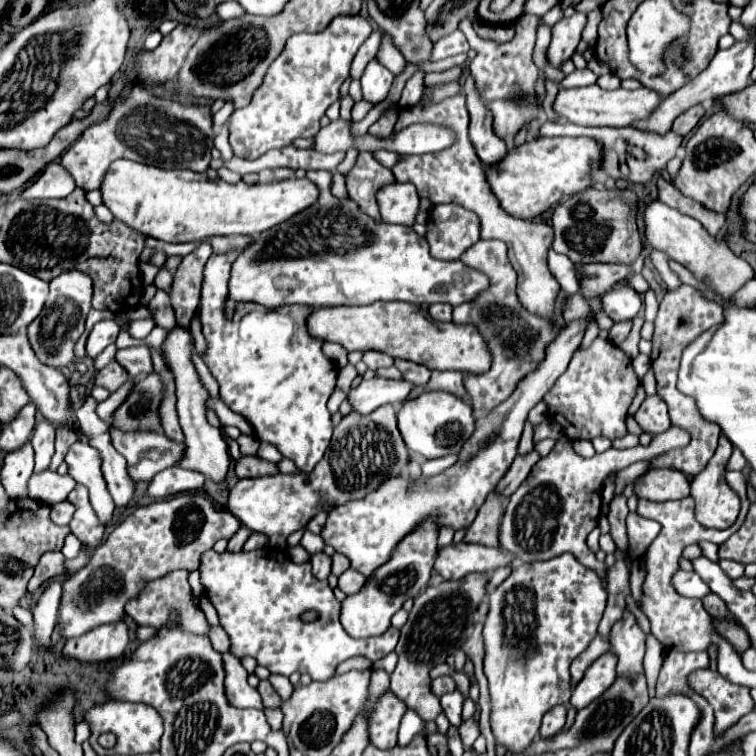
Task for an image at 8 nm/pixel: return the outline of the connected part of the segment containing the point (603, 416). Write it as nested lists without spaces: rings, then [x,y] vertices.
[[[596,337],[590,347],[576,349],[566,373],[556,379],[548,395],[544,395],[544,403],[548,407],[550,417],[560,423],[568,439],[616,439],[628,433],[626,413],[636,395],[638,385],[640,381],[634,375],[630,357],[622,349],[612,345],[608,339]]]

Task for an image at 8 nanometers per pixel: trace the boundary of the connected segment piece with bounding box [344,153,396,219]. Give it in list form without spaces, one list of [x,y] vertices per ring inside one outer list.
[[[360,153],[356,157],[354,167],[344,173],[348,183],[348,195],[360,205],[364,213],[368,213],[374,219],[380,219],[378,203],[376,203],[376,191],[382,185],[396,183],[390,169],[386,169],[372,153]]]

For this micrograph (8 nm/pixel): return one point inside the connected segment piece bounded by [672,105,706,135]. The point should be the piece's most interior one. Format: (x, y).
(687, 121)

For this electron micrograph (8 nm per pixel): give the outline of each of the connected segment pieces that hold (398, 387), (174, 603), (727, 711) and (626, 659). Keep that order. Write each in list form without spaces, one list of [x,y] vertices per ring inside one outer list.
[[[382,377],[362,379],[358,387],[352,387],[348,391],[348,401],[354,411],[358,411],[360,415],[368,415],[382,405],[406,401],[410,389],[412,383],[408,381],[392,381]]]
[[[172,571],[166,577],[154,579],[152,583],[144,585],[144,591],[140,591],[140,595],[136,599],[130,599],[124,607],[124,611],[140,625],[152,625],[152,627],[162,627],[168,621],[170,609],[176,611],[180,615],[180,623],[186,631],[196,633],[196,635],[206,635],[208,633],[208,621],[204,617],[204,613],[194,607],[192,599],[190,599],[190,585],[188,585],[188,571]]]
[[[712,669],[694,671],[690,675],[690,687],[702,693],[714,707],[716,733],[726,731],[742,715],[752,711],[754,701],[750,697],[750,689],[726,681],[718,671]]]
[[[624,609],[622,619],[618,619],[612,627],[612,653],[618,657],[618,675],[626,675],[634,679],[636,675],[644,673],[642,659],[644,659],[644,631],[640,629],[636,617]]]

